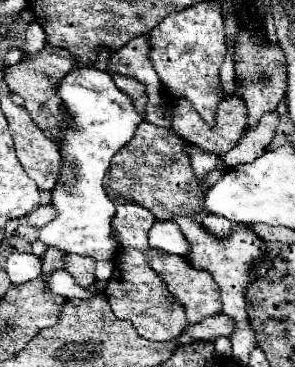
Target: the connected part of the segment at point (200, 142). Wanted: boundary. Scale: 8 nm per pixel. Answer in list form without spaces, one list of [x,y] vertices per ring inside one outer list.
[[[221,86],[221,102],[217,106],[217,114],[215,114],[215,126],[209,126],[205,124],[205,120],[197,114],[197,110],[185,100],[185,98],[177,98],[173,102],[173,126],[175,126],[175,132],[185,138],[187,142],[207,150],[207,152],[213,152],[213,154],[219,154],[223,156],[225,152],[229,152],[231,148],[235,148],[239,144],[239,138],[243,136],[245,128],[247,128],[247,108],[245,108],[245,102],[243,98],[233,92],[233,94],[227,94]]]

